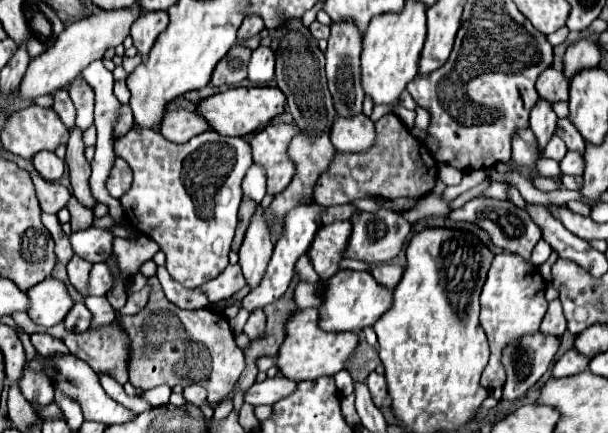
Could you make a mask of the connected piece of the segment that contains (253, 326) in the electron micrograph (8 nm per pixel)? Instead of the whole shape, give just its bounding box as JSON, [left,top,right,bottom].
[243,311,265,341]

